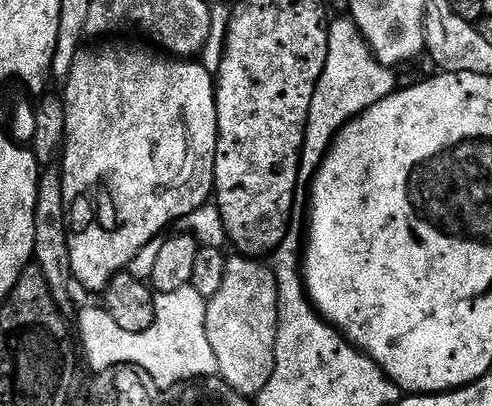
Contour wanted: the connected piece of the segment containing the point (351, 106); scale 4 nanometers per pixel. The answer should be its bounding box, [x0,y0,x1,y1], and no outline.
[298,19,399,183]

